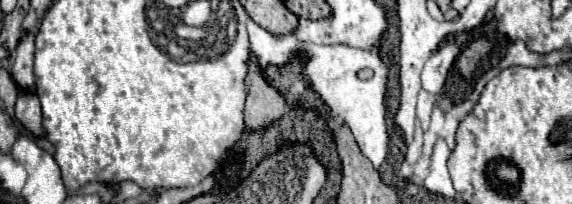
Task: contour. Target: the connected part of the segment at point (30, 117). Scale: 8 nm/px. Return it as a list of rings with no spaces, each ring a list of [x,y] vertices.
[[[24,93],[18,97],[16,119],[34,135],[42,133],[42,111],[40,111],[40,101],[34,93]]]

